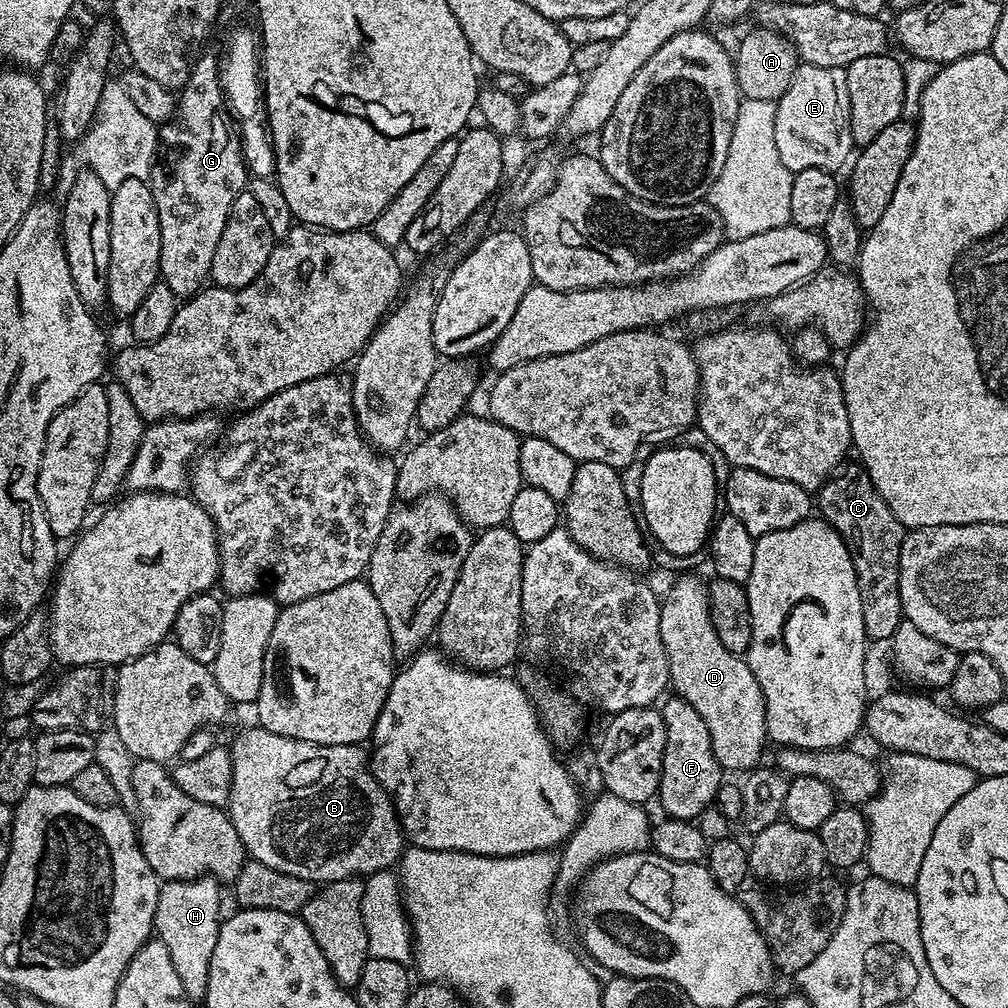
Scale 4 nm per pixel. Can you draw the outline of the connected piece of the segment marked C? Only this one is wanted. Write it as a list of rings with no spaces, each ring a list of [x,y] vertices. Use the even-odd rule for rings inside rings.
[[[852,463],[829,476],[818,490],[818,512],[820,508],[819,515],[844,539],[854,562],[858,590],[865,600],[864,629],[869,641],[888,642],[904,620],[900,597],[900,551],[906,529],[902,522],[898,522],[898,518],[894,518],[894,510],[886,506],[882,494],[874,490],[874,482],[870,482],[870,474],[866,469],[859,463]]]

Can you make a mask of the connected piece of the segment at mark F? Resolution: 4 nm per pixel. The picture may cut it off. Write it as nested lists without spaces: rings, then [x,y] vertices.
[[[673,695],[671,699],[665,699],[660,708],[666,722],[666,750],[662,758],[658,801],[664,807],[665,817],[695,821],[704,810],[713,807],[722,783],[722,769],[718,758],[714,758],[710,730],[706,730],[702,714],[698,714],[698,710],[694,710],[694,706],[681,696]]]

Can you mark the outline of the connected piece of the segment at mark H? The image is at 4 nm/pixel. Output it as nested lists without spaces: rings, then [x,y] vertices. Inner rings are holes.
[[[197,876],[195,880],[165,880],[160,885],[158,906],[154,914],[155,939],[170,950],[170,962],[182,981],[189,1000],[203,1001],[210,978],[210,958],[214,954],[214,942],[218,942],[218,930],[222,923],[220,916],[220,888],[213,877]]]

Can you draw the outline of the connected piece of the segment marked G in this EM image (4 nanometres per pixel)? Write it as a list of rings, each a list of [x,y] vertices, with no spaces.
[[[203,56],[191,65],[188,80],[179,89],[180,125],[167,129],[169,142],[180,147],[172,173],[151,185],[160,227],[159,279],[170,286],[178,298],[191,298],[205,287],[214,250],[218,250],[218,238],[222,238],[222,230],[226,230],[230,206],[250,180],[241,141],[232,140],[224,121],[226,101],[220,88],[217,57]]]

